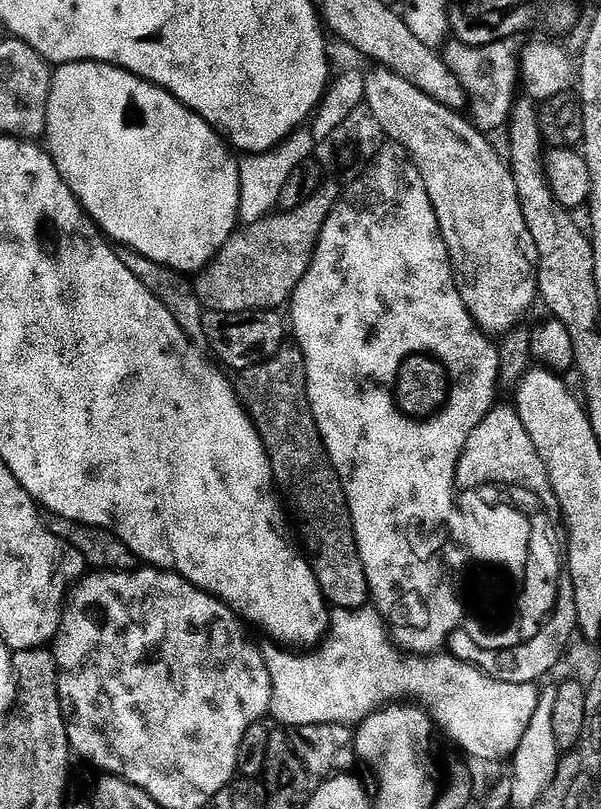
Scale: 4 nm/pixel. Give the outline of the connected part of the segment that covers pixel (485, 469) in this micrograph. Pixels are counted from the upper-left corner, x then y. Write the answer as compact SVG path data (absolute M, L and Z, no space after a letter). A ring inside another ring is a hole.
M493 407L479 426L470 434L464 453L456 467L455 483L467 490L477 490L492 480L513 481L517 486L524 482L524 456L520 453L522 429L511 407Z

